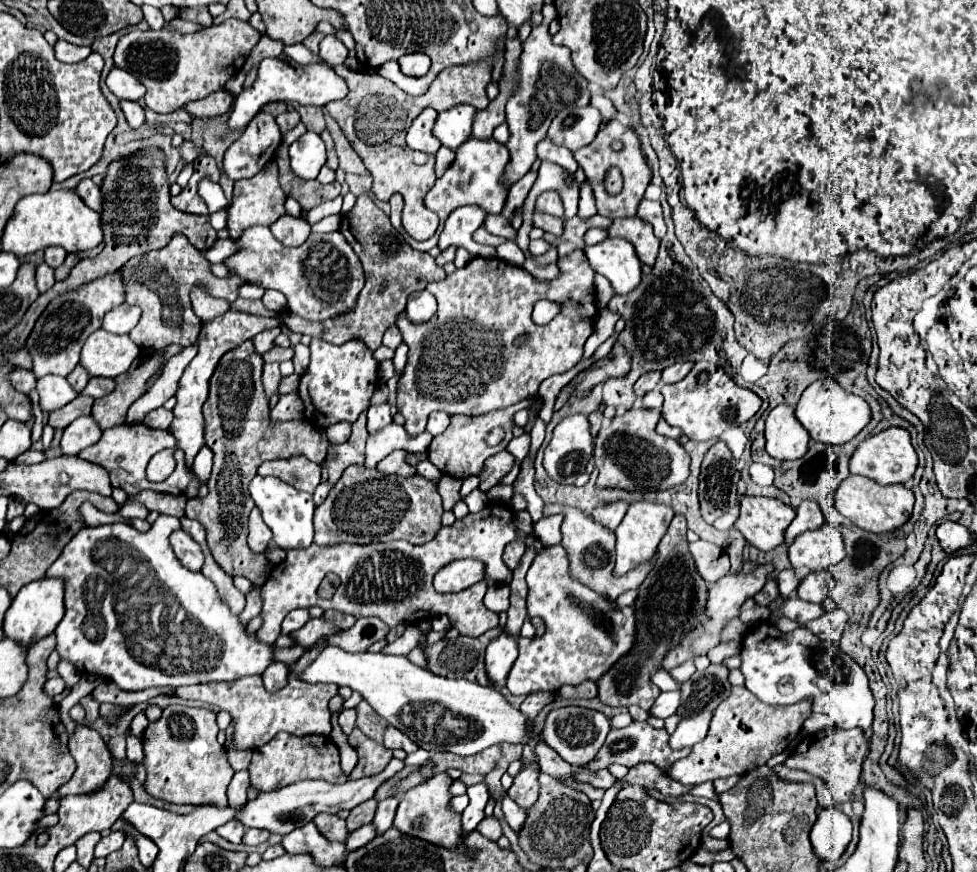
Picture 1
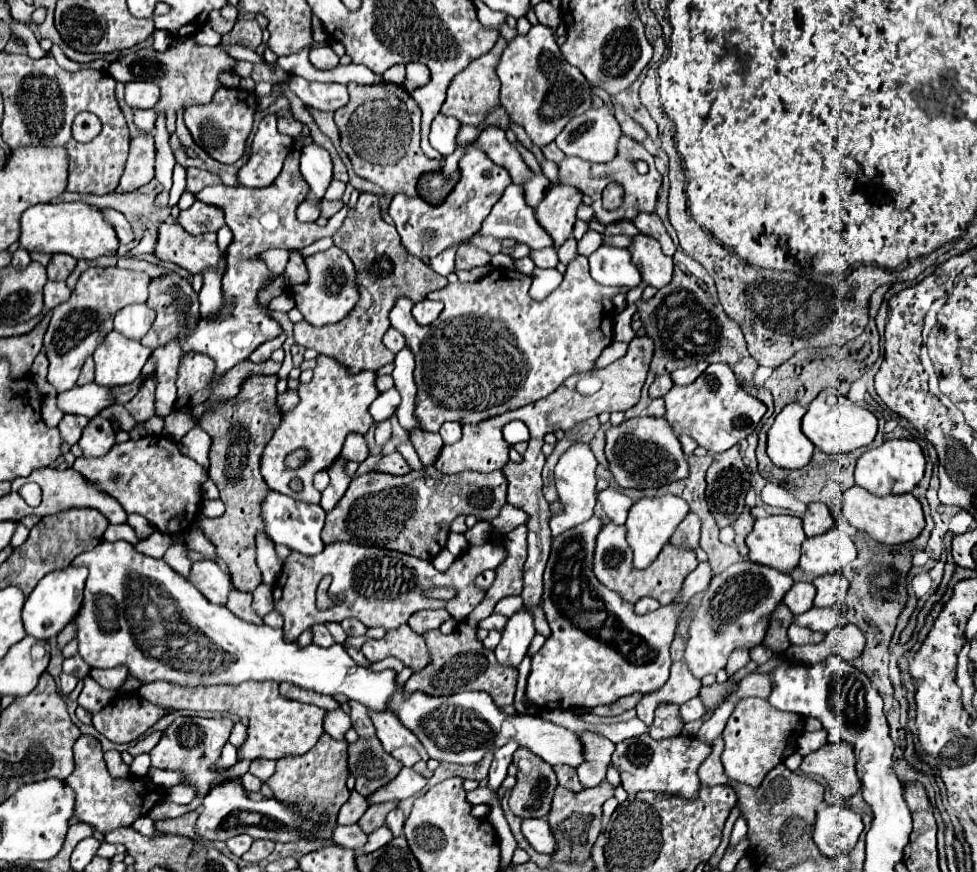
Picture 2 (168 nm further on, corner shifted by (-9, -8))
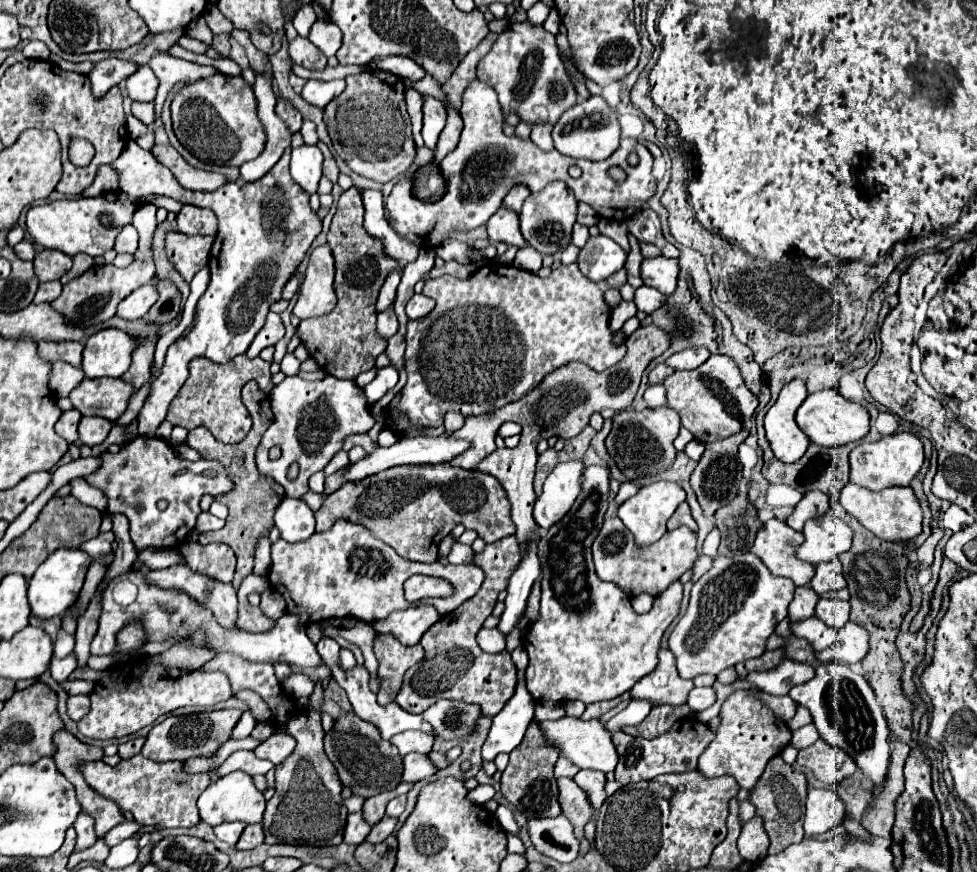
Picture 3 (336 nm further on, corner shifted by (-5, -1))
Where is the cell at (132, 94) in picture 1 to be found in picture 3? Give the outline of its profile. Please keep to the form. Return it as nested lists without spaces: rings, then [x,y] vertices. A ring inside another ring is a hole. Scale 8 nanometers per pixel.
[[[142,66],[126,80],[128,96],[138,102],[154,102],[156,88],[158,88],[158,78],[150,66]]]

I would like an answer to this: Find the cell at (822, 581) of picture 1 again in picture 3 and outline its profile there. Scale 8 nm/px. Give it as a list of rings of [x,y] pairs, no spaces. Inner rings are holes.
[[[838,558],[830,560],[830,562],[824,562],[824,564],[818,564],[816,566],[816,576],[812,578],[810,582],[812,590],[822,596],[826,592],[836,592],[840,588],[846,588],[846,578],[844,578],[844,572],[842,572],[842,564]]]

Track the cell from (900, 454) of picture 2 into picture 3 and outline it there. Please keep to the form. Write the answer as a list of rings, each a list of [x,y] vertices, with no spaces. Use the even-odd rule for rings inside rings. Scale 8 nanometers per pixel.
[[[890,434],[870,444],[858,444],[850,452],[850,480],[858,486],[864,486],[868,490],[884,490],[888,486],[908,486],[910,480],[918,474],[920,466],[924,462],[924,450],[922,442],[910,434]]]

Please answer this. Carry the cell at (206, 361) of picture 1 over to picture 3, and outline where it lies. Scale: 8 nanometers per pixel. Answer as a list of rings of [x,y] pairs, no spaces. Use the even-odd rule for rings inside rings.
[[[134,140],[128,142],[126,150],[112,164],[120,172],[120,190],[126,192],[128,196],[138,198],[138,196],[158,194],[158,196],[170,196],[170,198],[174,198],[182,204],[210,208],[218,216],[218,226],[220,226],[218,236],[214,240],[214,246],[210,250],[212,278],[210,278],[210,284],[208,284],[206,292],[200,296],[200,300],[196,304],[192,328],[188,330],[186,336],[182,336],[182,338],[178,338],[170,344],[170,348],[166,352],[162,372],[152,382],[150,396],[146,398],[146,402],[144,402],[144,406],[138,414],[138,432],[142,436],[154,436],[156,434],[156,428],[164,420],[164,415],[167,414],[172,398],[176,396],[176,392],[180,390],[180,386],[186,380],[186,366],[192,358],[206,356],[212,362],[230,362],[234,356],[244,354],[248,350],[254,336],[260,332],[260,328],[266,322],[266,314],[270,310],[270,304],[274,304],[280,298],[284,284],[288,282],[288,278],[294,274],[294,270],[302,262],[302,258],[308,252],[314,238],[322,232],[322,220],[316,216],[316,212],[312,212],[309,204],[309,194],[300,188],[298,182],[294,182],[294,178],[290,176],[288,164],[290,164],[290,148],[284,150],[278,164],[266,176],[262,176],[260,180],[256,180],[256,182],[226,182],[224,186],[220,186],[214,192],[184,190],[178,184],[178,180],[174,178],[174,174],[166,166],[158,164],[154,160],[154,156],[148,150],[140,148]]]

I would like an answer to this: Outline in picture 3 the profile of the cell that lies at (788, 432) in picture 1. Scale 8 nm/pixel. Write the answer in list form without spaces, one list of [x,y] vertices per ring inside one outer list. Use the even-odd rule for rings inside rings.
[[[796,378],[782,388],[776,404],[764,416],[766,438],[770,442],[774,456],[780,462],[800,460],[810,444],[808,436],[798,428],[794,420],[794,414],[806,400],[806,396],[808,392],[804,382]]]

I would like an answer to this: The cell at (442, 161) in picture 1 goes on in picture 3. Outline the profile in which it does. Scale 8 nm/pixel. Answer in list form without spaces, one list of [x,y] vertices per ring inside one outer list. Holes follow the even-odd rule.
[[[516,184],[504,198],[504,204],[510,206],[514,212],[520,212],[522,202],[526,200],[526,196],[530,194],[530,190],[526,190],[526,184]]]

